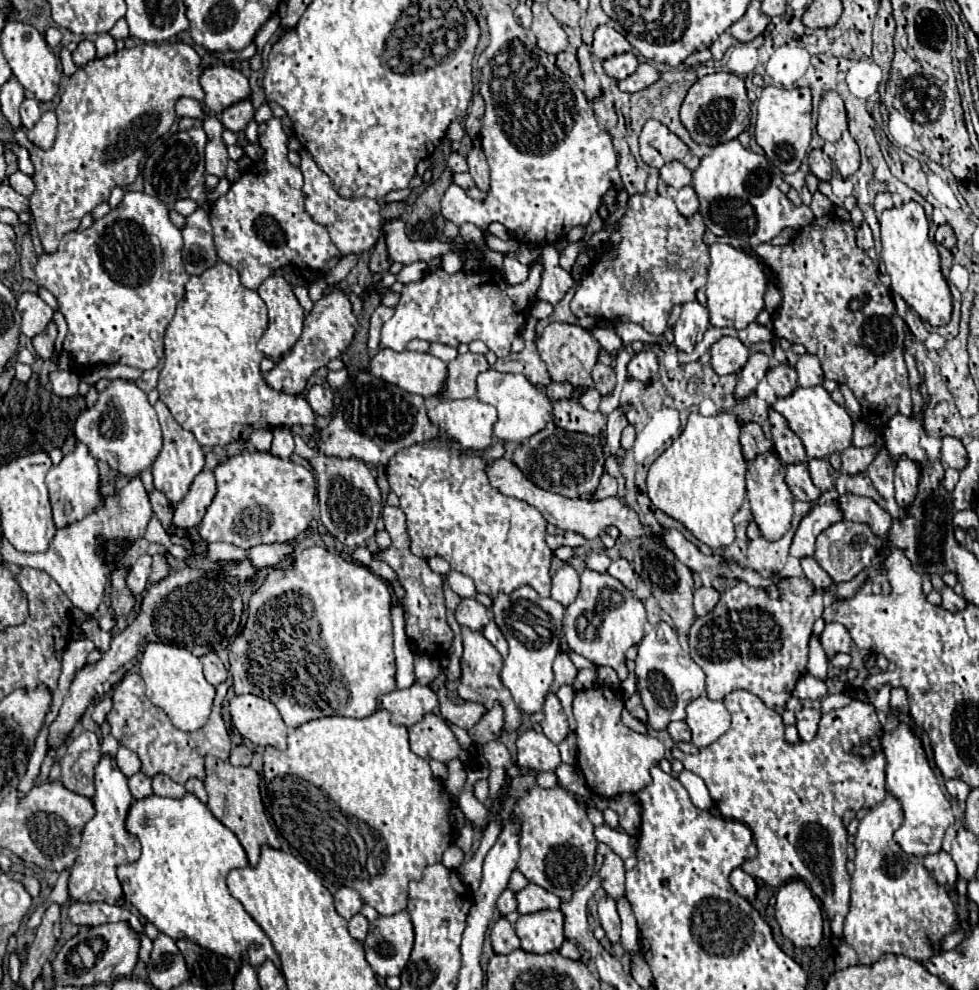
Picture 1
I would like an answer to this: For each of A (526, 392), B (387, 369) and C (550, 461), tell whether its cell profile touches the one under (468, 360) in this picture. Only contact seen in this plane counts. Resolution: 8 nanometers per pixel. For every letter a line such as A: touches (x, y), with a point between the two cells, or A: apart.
A: touches (477, 377)
B: touches (445, 381)
C: apart

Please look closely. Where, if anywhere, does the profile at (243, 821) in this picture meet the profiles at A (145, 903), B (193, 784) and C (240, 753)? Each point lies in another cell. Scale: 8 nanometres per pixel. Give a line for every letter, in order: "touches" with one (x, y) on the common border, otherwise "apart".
A: touches (229, 830)
B: touches (205, 791)
C: touches (237, 765)

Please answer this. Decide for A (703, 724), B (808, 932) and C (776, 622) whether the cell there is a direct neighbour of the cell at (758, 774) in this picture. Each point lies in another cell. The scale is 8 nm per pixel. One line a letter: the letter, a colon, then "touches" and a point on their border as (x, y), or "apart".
A: touches (725, 731)
B: touches (809, 888)
C: touches (749, 692)

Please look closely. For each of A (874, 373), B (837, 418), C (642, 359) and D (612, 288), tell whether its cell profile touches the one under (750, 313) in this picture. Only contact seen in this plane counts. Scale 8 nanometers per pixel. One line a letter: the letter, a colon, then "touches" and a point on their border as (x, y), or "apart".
A: touches (759, 259)
B: apart
C: apart
D: touches (709, 259)

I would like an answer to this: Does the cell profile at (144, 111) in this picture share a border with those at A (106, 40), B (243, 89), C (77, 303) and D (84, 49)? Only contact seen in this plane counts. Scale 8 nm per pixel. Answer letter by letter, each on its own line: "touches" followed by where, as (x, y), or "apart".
A: touches (107, 55)
B: touches (201, 85)
C: touches (59, 241)
D: touches (86, 62)

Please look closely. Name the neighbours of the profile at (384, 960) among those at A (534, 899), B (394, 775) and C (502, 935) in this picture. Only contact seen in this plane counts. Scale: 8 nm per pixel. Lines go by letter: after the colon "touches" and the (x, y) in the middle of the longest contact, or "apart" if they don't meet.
A: apart
B: touches (392, 914)
C: apart

